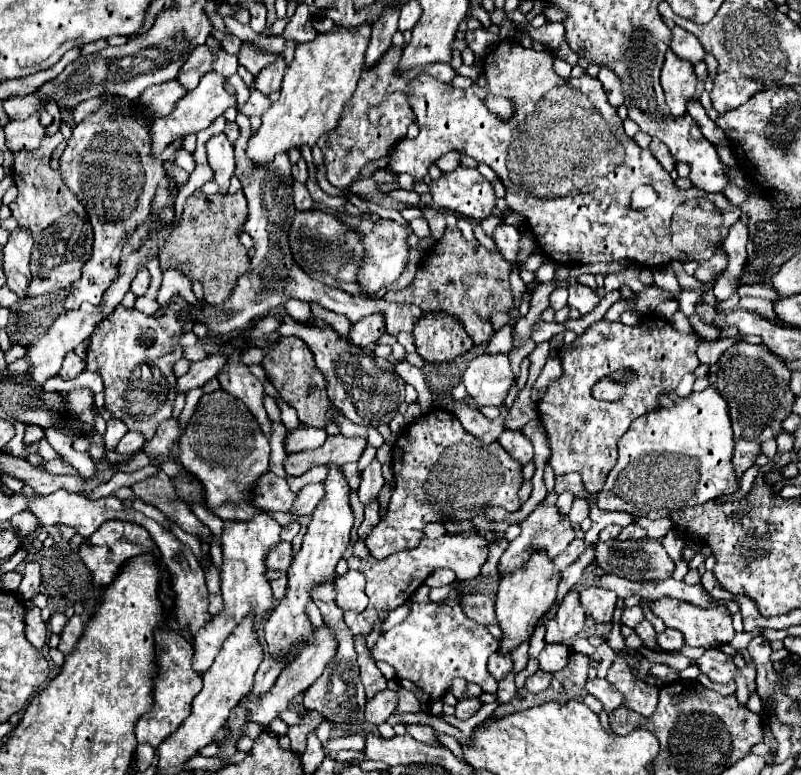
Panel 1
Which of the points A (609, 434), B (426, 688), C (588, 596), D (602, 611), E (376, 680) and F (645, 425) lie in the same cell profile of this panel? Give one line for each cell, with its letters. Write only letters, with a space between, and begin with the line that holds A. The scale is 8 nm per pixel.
A
B
C D
E
F

